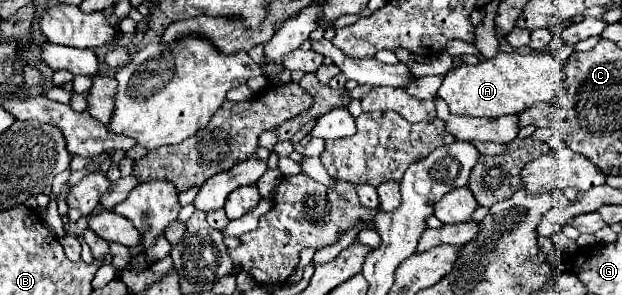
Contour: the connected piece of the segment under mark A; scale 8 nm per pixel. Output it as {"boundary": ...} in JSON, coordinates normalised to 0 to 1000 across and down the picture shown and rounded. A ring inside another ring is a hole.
{"boundary":[[[801,180],[791,200],[778,200],[765,220],[743,214],[733,234],[720,241],[704,329],[720,349],[727,390],[749,397],[804,397],[804,390],[833,390],[855,363],[865,342],[884,342],[904,275],[910,268],[910,220],[891,186],[862,186],[862,180]]]}

